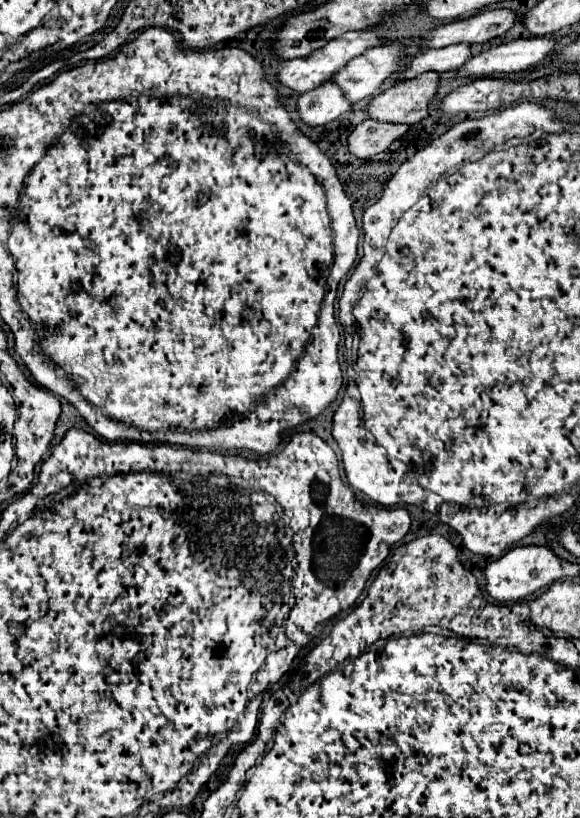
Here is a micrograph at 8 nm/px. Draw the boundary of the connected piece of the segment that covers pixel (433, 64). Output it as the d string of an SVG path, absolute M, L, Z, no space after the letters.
M452 44L452 46L444 46L436 50L426 50L406 66L400 78L414 78L428 70L434 70L440 74L458 70L464 62L468 62L468 58L472 58L468 44Z

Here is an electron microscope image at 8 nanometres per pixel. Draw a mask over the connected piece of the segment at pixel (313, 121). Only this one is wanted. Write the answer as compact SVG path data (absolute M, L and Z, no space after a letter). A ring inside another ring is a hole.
M326 82L300 96L298 112L308 126L324 126L354 106L336 82Z

